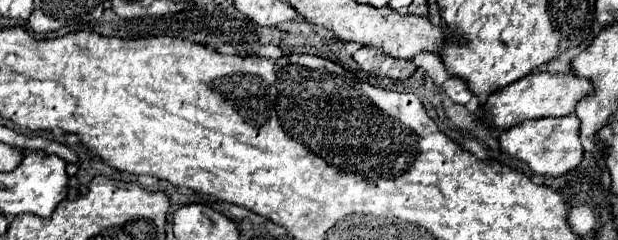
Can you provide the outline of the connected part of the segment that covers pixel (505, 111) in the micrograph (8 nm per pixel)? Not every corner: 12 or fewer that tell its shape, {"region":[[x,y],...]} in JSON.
{"region":[[572,71],[530,73],[494,91],[486,121],[510,129],[564,117],[590,95]]}

